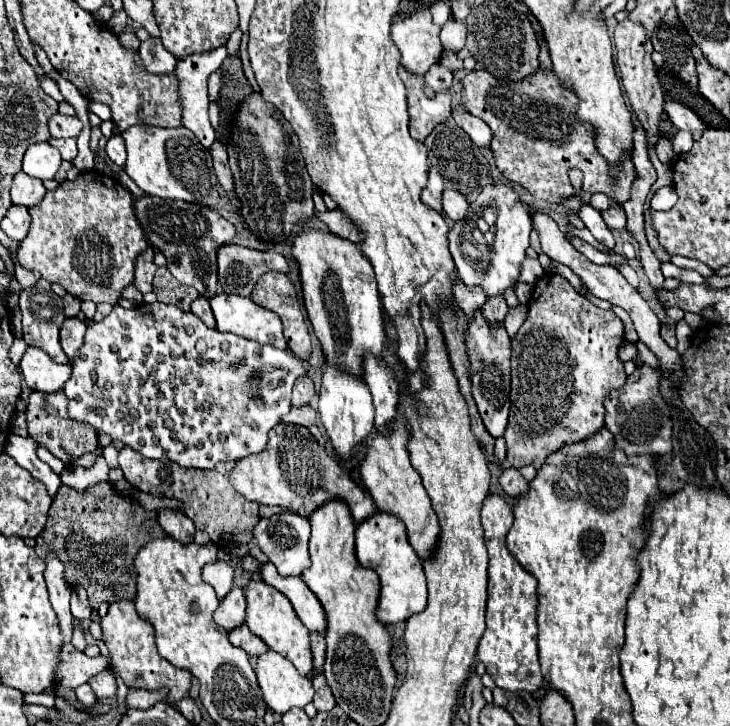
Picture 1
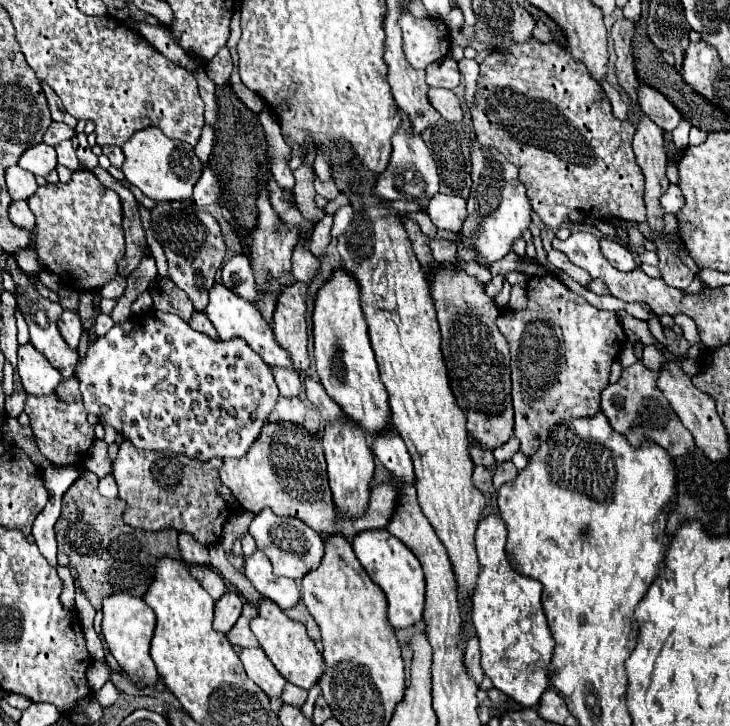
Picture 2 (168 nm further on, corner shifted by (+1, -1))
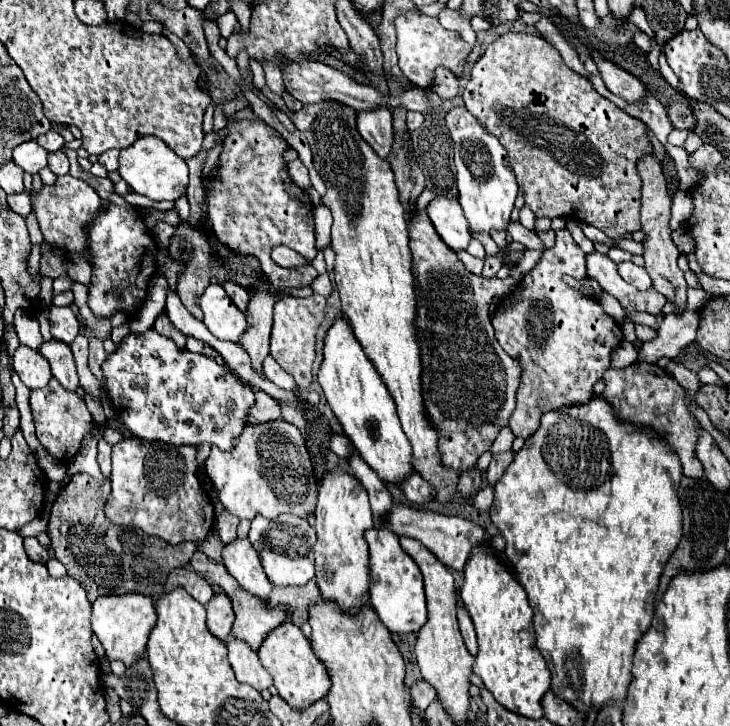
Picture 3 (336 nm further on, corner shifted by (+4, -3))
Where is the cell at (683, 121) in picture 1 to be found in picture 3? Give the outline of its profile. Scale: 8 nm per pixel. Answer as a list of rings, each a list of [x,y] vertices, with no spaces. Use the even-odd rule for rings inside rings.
[[[590,52],[590,58],[594,60],[594,64],[596,64],[598,72],[600,72],[600,78],[604,80],[606,88],[608,88],[612,94],[624,98],[624,100],[630,102],[630,104],[640,102],[640,100],[644,98],[646,88],[644,88],[644,84],[642,84],[636,76],[632,76],[632,74],[628,74],[626,70],[618,68],[614,62],[610,62],[608,58],[604,58],[604,56],[598,54],[598,52]]]

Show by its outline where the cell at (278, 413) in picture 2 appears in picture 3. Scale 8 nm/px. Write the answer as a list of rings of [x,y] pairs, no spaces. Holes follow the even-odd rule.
[[[254,390],[254,406],[250,408],[250,416],[248,422],[253,425],[262,424],[262,422],[270,422],[270,420],[280,420],[280,406],[278,402],[268,396],[262,390]]]

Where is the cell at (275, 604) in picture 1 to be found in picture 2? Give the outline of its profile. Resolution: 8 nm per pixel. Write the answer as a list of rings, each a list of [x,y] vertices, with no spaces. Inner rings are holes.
[[[261,598],[257,604],[257,616],[251,620],[251,630],[259,640],[259,646],[265,650],[273,666],[285,676],[287,682],[301,686],[305,690],[311,688],[323,674],[323,656],[315,648],[315,642],[309,640],[305,626],[301,622],[291,620],[277,604],[273,604],[269,598]]]

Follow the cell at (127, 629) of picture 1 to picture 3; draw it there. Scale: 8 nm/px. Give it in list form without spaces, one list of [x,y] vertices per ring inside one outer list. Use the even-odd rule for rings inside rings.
[[[124,594],[124,596],[100,596],[92,604],[92,630],[102,642],[106,656],[110,660],[118,658],[126,666],[134,664],[138,658],[144,656],[146,642],[150,636],[150,630],[156,624],[156,610],[152,598],[146,598],[144,594]]]

